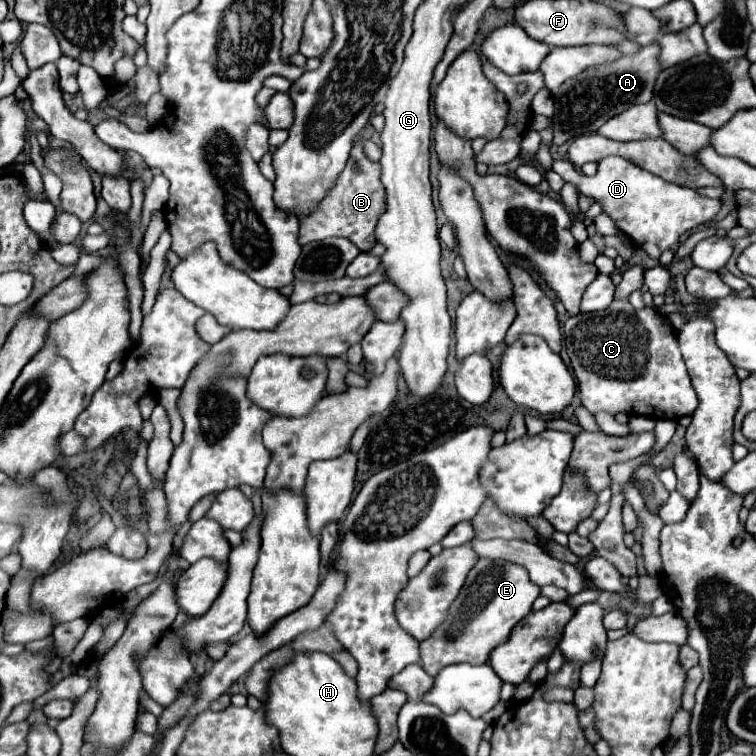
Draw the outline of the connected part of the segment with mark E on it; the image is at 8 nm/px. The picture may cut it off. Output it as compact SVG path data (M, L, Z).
M479 559L469 571L459 597L451 603L445 621L421 641L421 667L433 677L451 663L483 665L489 651L503 643L511 629L531 611L533 601L541 595L541 587L531 583L523 565L503 559Z

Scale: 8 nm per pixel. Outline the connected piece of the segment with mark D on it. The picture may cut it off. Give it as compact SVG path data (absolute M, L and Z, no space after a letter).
M617 155L601 159L593 177L579 173L567 159L553 161L553 171L559 173L567 183L575 185L581 195L601 203L603 211L615 221L615 225L655 261L659 261L661 253L667 249L677 251L679 237L685 231L693 231L695 227L709 223L721 209L719 199L703 197L691 187L667 183L665 179L659 179L657 175L635 167L635 163Z

